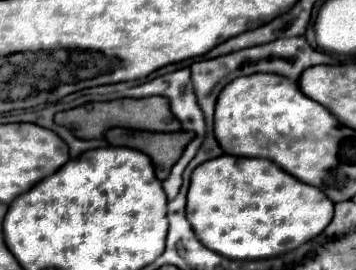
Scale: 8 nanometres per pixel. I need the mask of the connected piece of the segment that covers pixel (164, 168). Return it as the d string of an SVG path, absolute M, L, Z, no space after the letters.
M110 129L106 131L106 141L110 145L130 147L146 153L156 169L156 177L164 181L172 165L180 159L188 141L194 139L192 131L176 133L150 133L150 131L132 131L132 129Z

